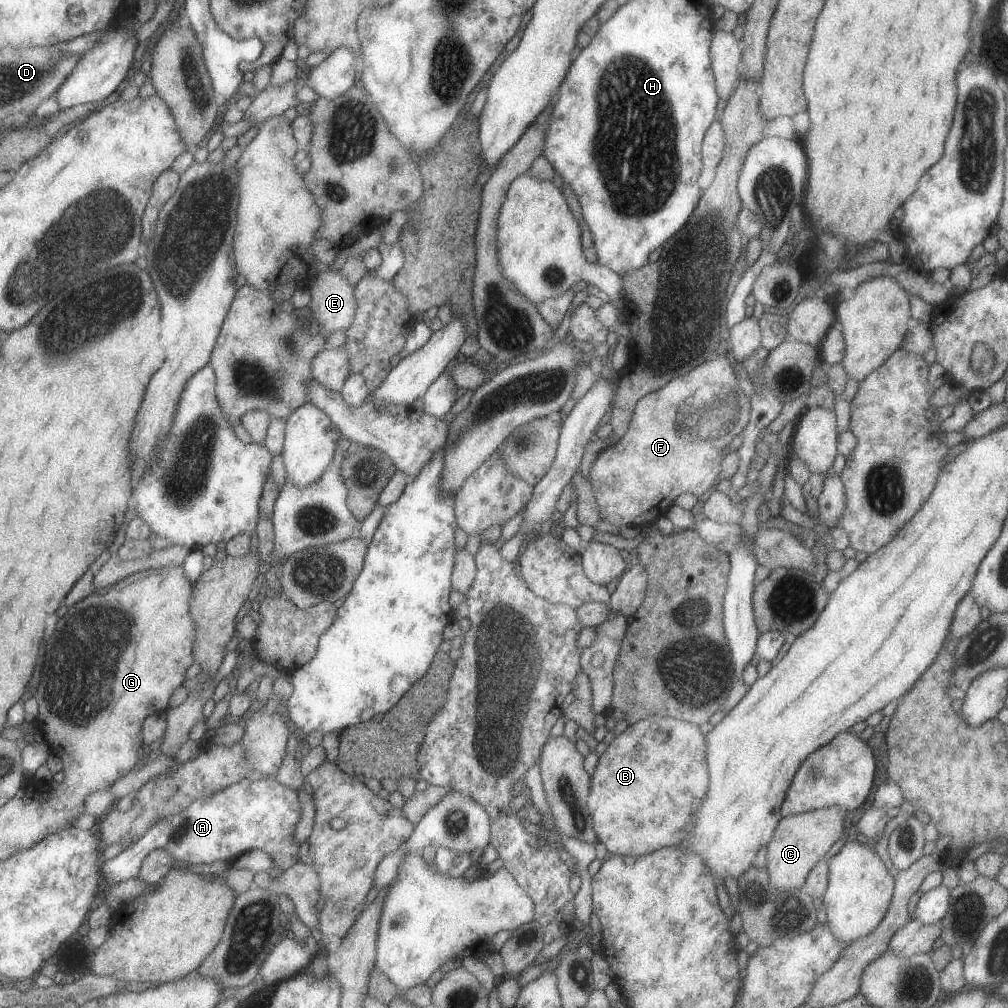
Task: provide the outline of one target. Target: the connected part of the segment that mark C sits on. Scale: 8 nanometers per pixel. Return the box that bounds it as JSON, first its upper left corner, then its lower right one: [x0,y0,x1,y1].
[766,805,845,891]

